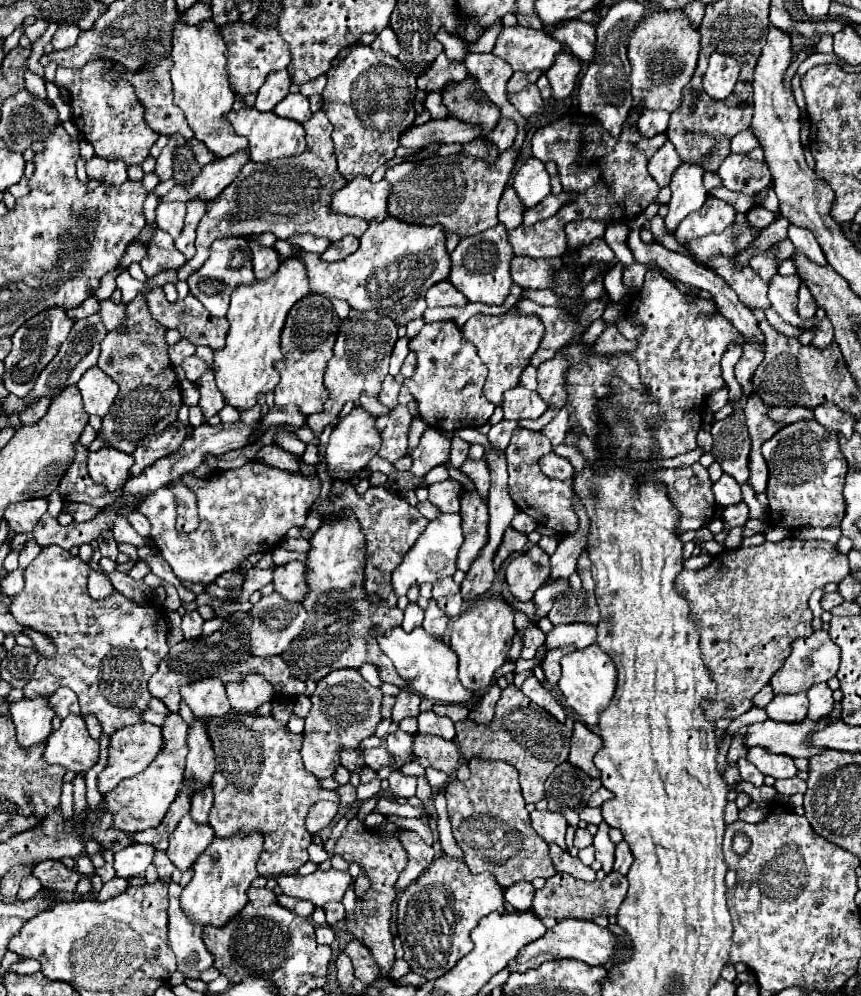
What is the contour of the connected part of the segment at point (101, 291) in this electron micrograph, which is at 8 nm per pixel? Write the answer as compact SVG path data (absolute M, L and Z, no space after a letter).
M116 268L104 275L100 281L99 288L94 293L94 297L98 298L99 300L110 299L116 289L115 279L121 273L121 271L122 270L120 268Z

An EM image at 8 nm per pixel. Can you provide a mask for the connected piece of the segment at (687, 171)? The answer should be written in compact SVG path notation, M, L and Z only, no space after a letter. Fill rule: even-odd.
M681 163L671 179L671 201L669 201L669 213L665 217L667 231L673 233L677 225L693 211L701 209L701 205L707 199L707 189L703 185L705 169L701 163Z

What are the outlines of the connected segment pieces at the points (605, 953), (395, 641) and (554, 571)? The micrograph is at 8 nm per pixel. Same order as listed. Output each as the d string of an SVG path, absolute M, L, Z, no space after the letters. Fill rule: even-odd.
M565 919L565 921L559 921L553 929L547 929L545 937L521 949L519 955L515 957L515 963L509 963L509 969L521 973L521 971L539 967L545 961L557 961L557 959L579 959L589 965L605 965L607 961L615 957L615 947L617 947L615 935L611 935L607 929L599 927L597 923L585 921L585 919Z
M393 627L391 635L377 637L381 651L393 661L399 677L407 683L407 689L427 697L435 703L467 703L473 693L467 691L457 677L457 655L443 641L433 639L423 627L407 633L403 627Z
M573 493L573 509L579 517L579 529L571 535L565 535L555 553L551 555L551 579L573 575L577 569L579 555L587 549L585 545L587 545L591 521L583 507L583 499L577 493Z

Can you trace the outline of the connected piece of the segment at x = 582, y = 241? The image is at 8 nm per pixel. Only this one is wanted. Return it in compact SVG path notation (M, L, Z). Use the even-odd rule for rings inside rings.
M591 219L589 221L571 221L565 225L565 233L567 233L569 247L577 249L577 247L589 245L597 237L603 237L605 223L591 221Z

